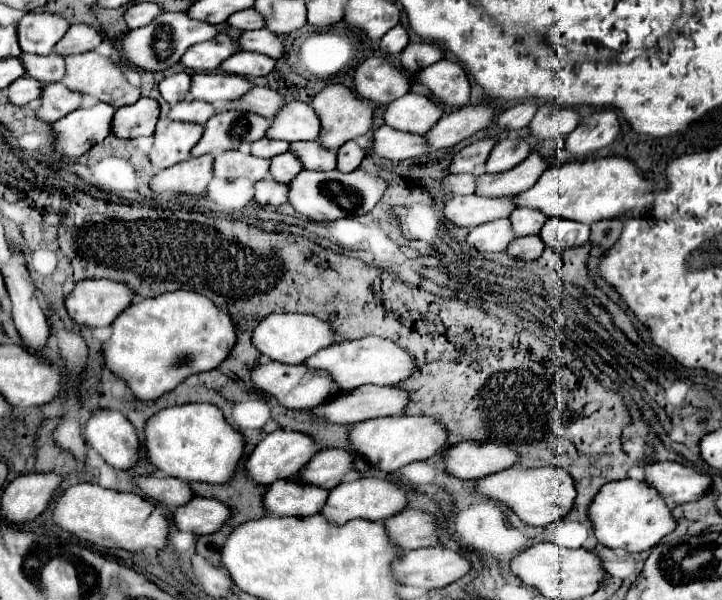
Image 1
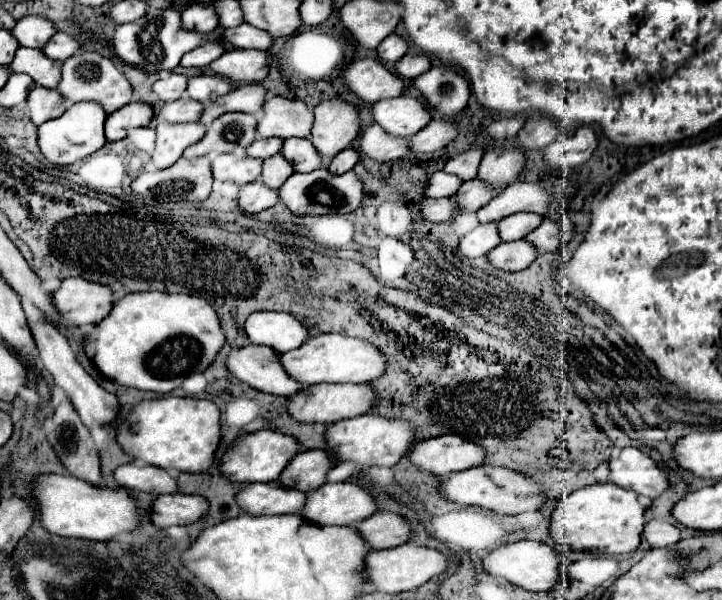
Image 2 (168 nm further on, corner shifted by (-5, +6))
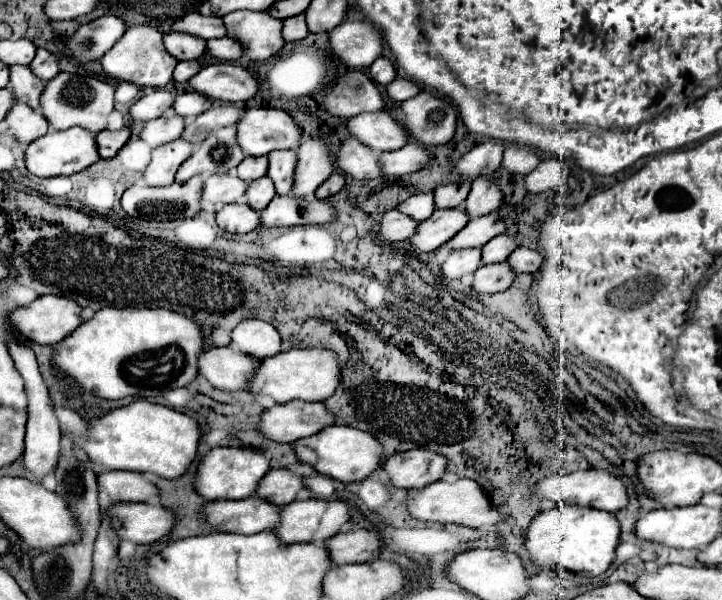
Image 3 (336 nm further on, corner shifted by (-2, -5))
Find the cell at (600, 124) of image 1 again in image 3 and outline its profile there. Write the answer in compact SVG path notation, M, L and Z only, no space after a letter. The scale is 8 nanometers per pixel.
M550 156L550 158L542 160L538 164L538 168L532 170L524 178L524 182L526 182L528 192L538 194L538 192L546 192L552 188L560 188L568 176L570 176L568 164L560 156Z

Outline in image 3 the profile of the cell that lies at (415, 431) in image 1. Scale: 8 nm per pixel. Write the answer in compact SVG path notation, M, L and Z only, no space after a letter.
M332 426L324 428L322 432L302 438L294 442L294 450L300 462L310 464L316 472L330 476L334 480L340 480L344 484L348 482L360 482L368 478L376 468L382 466L382 444L368 432L362 432L358 428L350 426Z

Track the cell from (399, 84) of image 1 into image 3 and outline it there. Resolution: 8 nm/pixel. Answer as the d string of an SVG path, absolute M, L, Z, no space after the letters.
M350 70L336 82L324 104L332 116L352 118L362 112L382 110L384 98L376 84L364 72Z

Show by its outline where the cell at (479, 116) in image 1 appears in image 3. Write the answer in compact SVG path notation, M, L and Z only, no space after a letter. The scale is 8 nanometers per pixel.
M410 142L400 150L380 154L380 160L382 160L382 174L384 176L400 178L404 174L412 174L412 172L428 166L430 152L426 146L422 146L418 142Z

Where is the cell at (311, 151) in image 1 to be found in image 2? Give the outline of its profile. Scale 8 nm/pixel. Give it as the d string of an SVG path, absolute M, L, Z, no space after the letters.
M297 137L283 141L281 155L293 165L293 171L297 171L297 173L315 171L323 163L321 155L317 153L317 149L313 149L311 141L297 139Z

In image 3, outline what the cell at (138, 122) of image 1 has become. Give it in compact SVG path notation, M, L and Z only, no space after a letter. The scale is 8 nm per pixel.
M122 128L122 130L104 130L104 132L96 134L100 158L112 158L112 156L116 156L118 150L128 142L130 134L132 134L130 128Z

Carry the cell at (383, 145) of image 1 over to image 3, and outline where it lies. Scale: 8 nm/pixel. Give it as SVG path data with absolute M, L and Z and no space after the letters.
M348 138L340 146L340 150L336 154L336 166L344 174L352 174L358 180L378 178L382 174L380 154L356 138Z

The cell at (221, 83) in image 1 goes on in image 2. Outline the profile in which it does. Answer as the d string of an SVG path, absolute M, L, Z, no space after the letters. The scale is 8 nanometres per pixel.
M197 75L197 77L191 77L187 85L189 99L199 103L209 103L213 101L213 97L221 97L229 91L231 91L229 81L217 75Z

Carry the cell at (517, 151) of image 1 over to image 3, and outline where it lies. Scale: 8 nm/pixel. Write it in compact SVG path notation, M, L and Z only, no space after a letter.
M478 176L472 182L472 190L464 202L464 210L468 212L470 218L478 218L478 216L498 210L502 204L502 198L504 198L504 194L492 178Z

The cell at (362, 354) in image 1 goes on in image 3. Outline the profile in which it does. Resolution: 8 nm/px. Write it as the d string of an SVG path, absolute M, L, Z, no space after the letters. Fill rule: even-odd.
M298 348L298 350L288 350L280 352L278 356L270 360L260 362L260 370L256 372L252 380L252 394L266 394L272 396L278 404L290 402L290 400L328 400L342 378L342 366L338 360L338 354L326 348ZM316 396L316 398L310 398ZM322 396L322 398L318 398Z

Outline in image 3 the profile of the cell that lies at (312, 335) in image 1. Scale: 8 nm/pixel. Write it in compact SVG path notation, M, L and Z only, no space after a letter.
M264 320L240 322L232 332L232 344L256 360L264 360L282 352L282 338L278 330Z

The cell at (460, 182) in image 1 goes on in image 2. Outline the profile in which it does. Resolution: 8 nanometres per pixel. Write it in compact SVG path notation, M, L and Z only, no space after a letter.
M437 171L425 185L423 195L425 197L433 197L433 199L441 199L441 197L453 197L453 193L461 187L461 179L443 171Z

